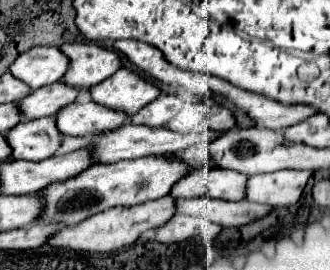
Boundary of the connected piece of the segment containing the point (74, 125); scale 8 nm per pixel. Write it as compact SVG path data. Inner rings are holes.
M94 101L72 103L56 113L58 131L64 135L92 135L100 131L112 131L124 121L124 113L106 109Z

